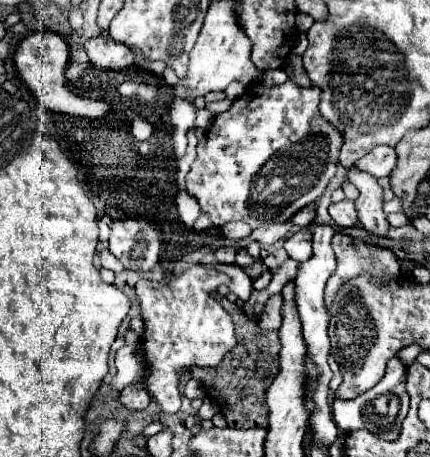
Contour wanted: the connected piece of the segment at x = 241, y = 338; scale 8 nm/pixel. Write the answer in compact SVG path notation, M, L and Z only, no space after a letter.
M214 291L214 299L224 305L236 325L238 345L220 361L220 365L202 369L194 367L192 377L200 379L206 387L206 393L216 401L220 413L226 417L228 427L250 429L250 427L268 427L268 405L266 405L266 389L270 381L278 375L278 333L276 331L260 331L258 323L252 321L236 303L230 303L224 295Z

